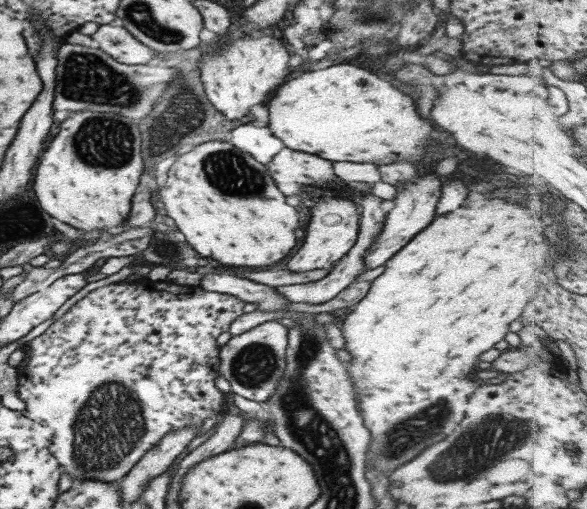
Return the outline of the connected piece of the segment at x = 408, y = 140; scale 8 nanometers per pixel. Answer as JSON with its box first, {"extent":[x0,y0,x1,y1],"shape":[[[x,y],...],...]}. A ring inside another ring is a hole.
{"extent":[264,61,434,164],"shape":[[[339,61],[321,70],[292,75],[264,105],[268,108],[268,129],[292,150],[318,154],[331,162],[384,164],[396,160],[418,162],[424,158],[434,127],[432,120],[418,114],[416,101],[411,95],[380,79],[376,73],[356,67],[348,61]]]}

